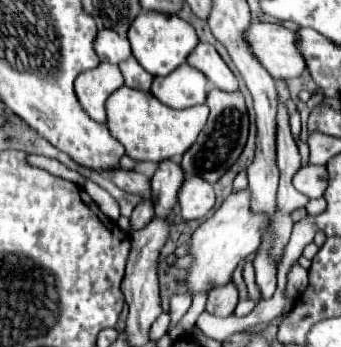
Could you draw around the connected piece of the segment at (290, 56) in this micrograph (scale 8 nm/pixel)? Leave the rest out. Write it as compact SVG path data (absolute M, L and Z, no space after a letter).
M256 22L246 30L252 56L268 70L274 80L296 78L304 70L304 58L298 50L296 34L280 24Z

